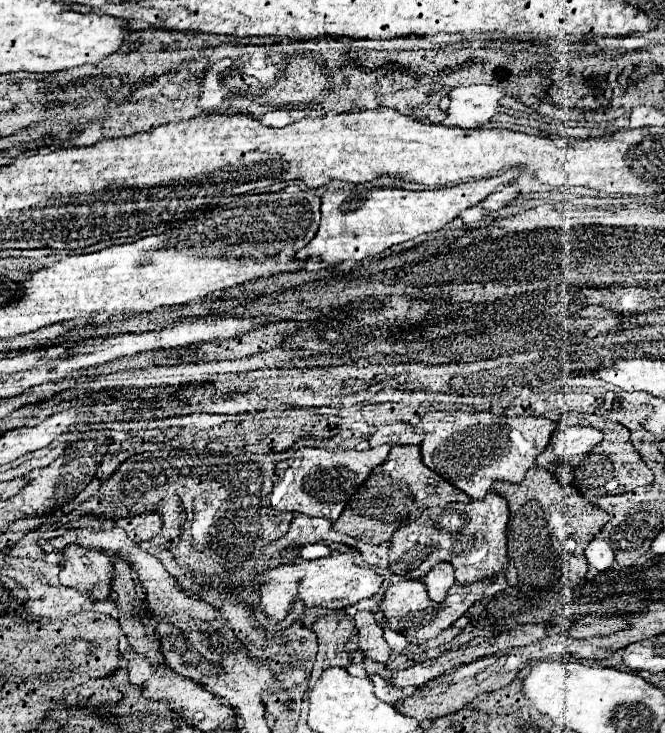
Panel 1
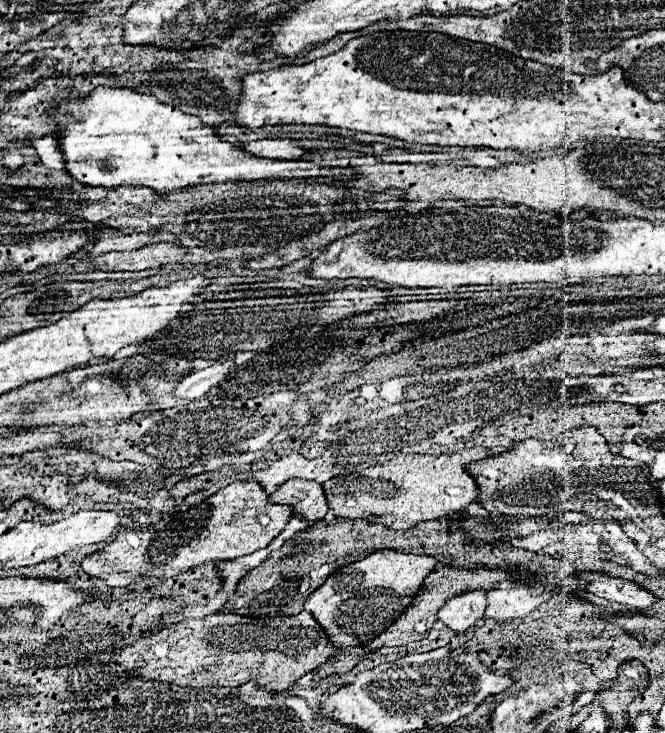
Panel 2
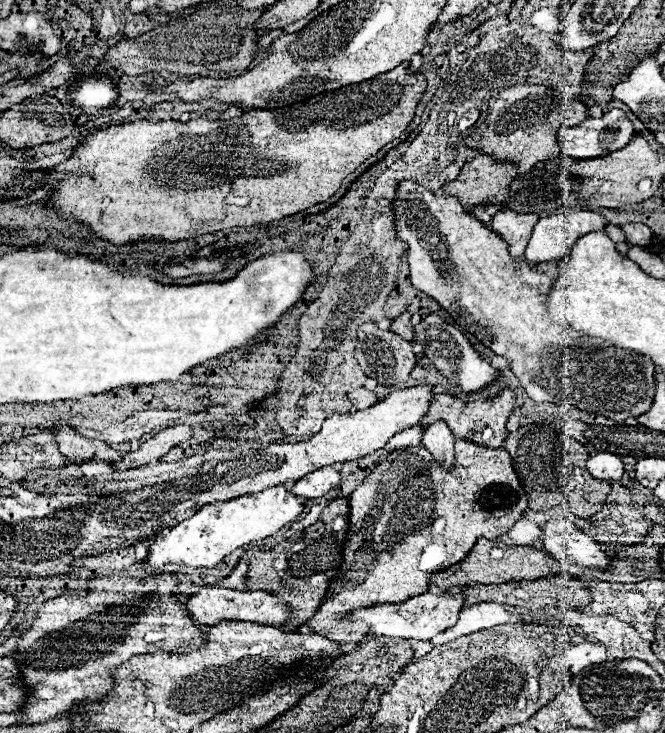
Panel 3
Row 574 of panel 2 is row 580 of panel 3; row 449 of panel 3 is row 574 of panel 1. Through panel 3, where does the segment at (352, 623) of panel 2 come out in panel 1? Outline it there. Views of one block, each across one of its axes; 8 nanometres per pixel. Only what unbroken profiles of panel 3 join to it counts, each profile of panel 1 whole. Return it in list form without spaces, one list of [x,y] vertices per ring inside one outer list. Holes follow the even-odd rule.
[[[488,492],[482,500],[470,500],[468,504],[450,502],[444,508],[426,508],[418,520],[398,528],[390,546],[392,572],[420,580],[436,562],[450,562],[460,584],[500,576],[506,572],[506,524],[508,504],[496,494]]]

